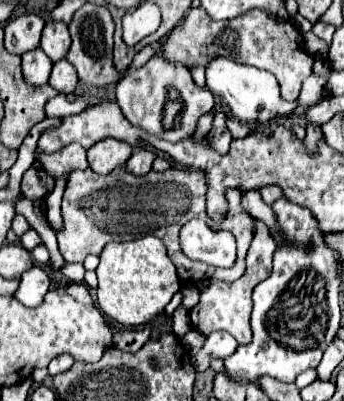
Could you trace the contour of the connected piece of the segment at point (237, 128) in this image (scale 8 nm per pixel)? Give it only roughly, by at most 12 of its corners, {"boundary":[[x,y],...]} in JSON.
{"boundary":[[235,118],[227,120],[233,138],[245,138],[259,132],[259,126],[241,124]]}

